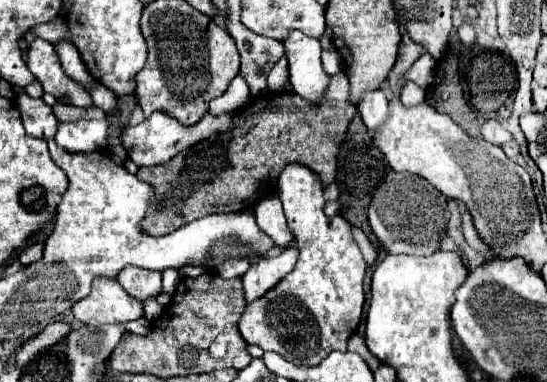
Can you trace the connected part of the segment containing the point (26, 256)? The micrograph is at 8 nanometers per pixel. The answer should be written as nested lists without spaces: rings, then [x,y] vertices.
[[[34,242],[32,246],[26,246],[26,248],[20,252],[18,260],[20,260],[20,264],[22,264],[22,266],[28,266],[28,264],[32,264],[32,262],[40,260],[40,258],[42,258],[42,252],[44,252],[44,244]]]

